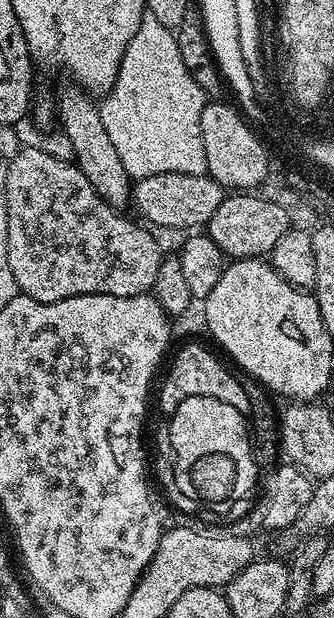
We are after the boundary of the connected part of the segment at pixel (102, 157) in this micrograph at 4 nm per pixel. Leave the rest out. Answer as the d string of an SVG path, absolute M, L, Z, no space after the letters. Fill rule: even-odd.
M69 86L58 96L58 120L60 129L68 136L72 142L75 156L73 163L78 165L78 169L84 174L84 178L88 178L88 182L92 182L92 190L96 190L96 194L100 194L100 198L104 198L104 202L108 202L113 208L119 210L125 209L125 204L129 205L132 200L132 177L128 174L128 170L124 170L124 162L120 162L120 154L116 154L116 146L112 146L112 138L108 138L108 130L104 130L104 122L102 114L97 103L94 104L89 95L83 89L77 86Z

